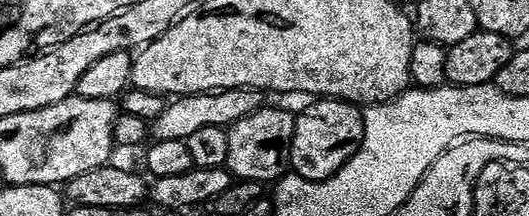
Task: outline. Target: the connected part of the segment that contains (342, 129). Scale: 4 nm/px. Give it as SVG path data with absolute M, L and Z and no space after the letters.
M321 98L313 100L302 114L296 115L295 136L291 144L291 160L289 161L292 173L312 182L322 182L338 174L359 152L365 139L365 116L360 105L352 102L342 102L339 98Z

